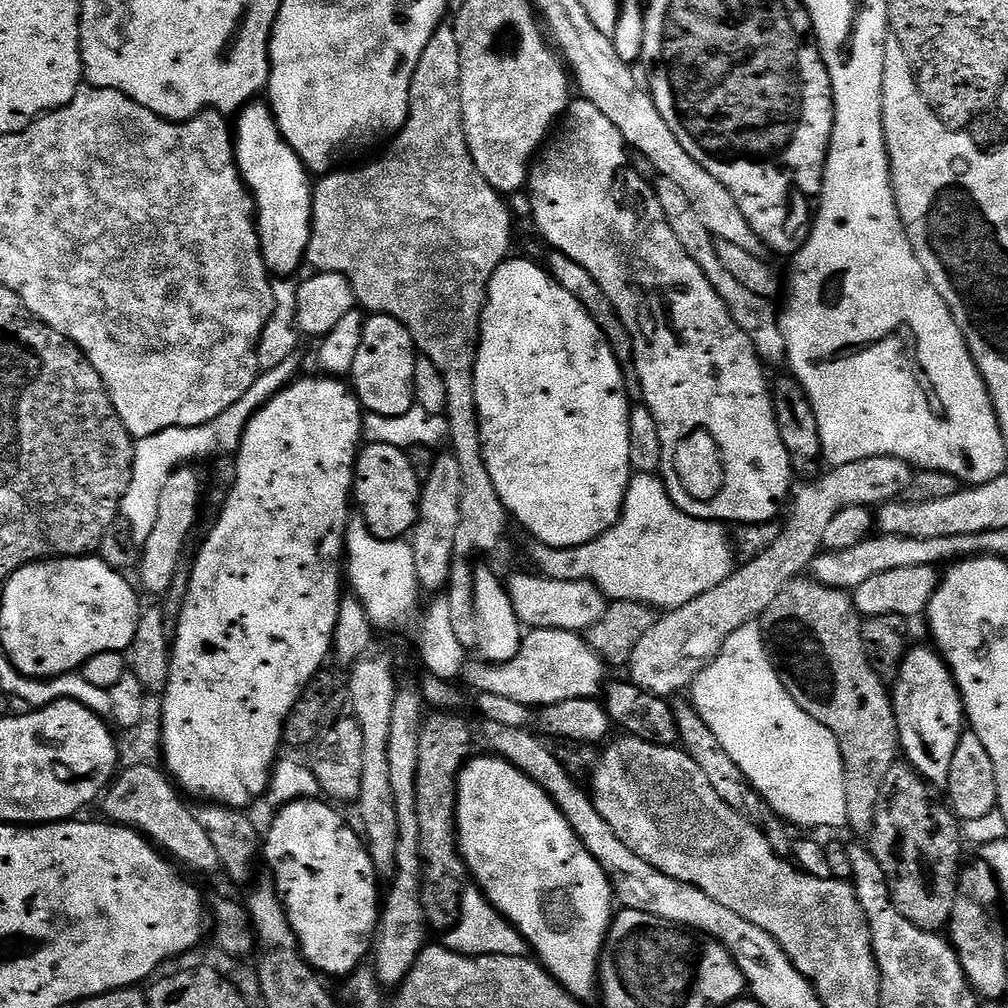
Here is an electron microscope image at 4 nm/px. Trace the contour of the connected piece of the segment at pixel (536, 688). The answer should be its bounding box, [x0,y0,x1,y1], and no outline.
[462,628,606,706]

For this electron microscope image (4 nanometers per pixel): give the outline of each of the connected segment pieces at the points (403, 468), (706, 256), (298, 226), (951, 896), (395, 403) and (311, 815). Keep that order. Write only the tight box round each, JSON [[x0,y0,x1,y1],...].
[[352,443,421,540],[653,176,787,368],[235,103,314,277],[870,762,962,933],[350,315,417,416],[262,798,382,978]]

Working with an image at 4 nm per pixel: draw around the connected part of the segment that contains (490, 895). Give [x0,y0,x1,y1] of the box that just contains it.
[456,754,614,1002]

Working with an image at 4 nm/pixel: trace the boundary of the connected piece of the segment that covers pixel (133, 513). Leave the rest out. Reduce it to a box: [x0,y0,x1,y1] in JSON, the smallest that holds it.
[120,363,294,546]

